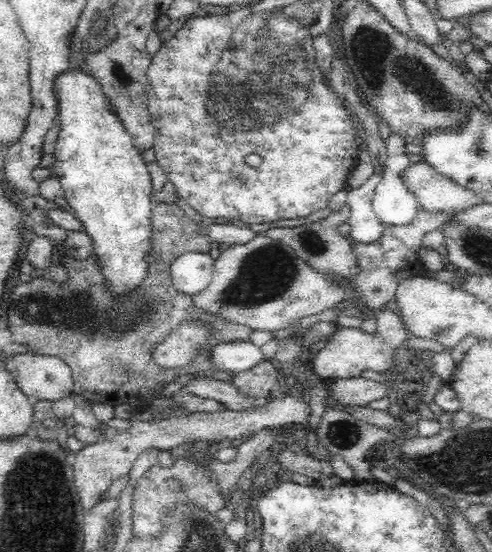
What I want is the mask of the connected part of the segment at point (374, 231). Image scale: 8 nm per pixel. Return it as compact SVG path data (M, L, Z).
M372 175L361 187L345 190L346 204L349 206L348 220L350 235L359 244L372 244L382 235L385 225L375 215L372 208L373 193L381 176Z

